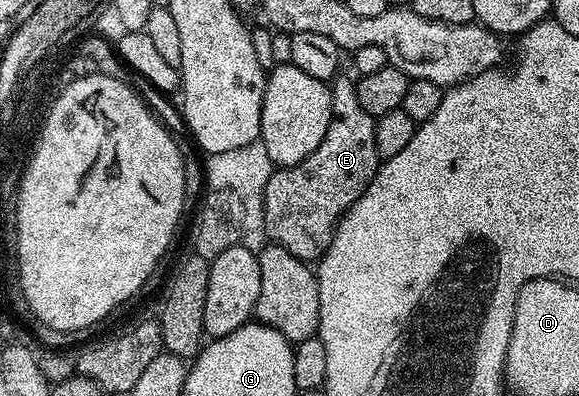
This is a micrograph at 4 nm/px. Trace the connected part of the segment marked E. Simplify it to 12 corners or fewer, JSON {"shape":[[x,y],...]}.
{"shape":[[330,82],[325,139],[276,168],[261,225],[318,262],[381,164],[356,82]]}

